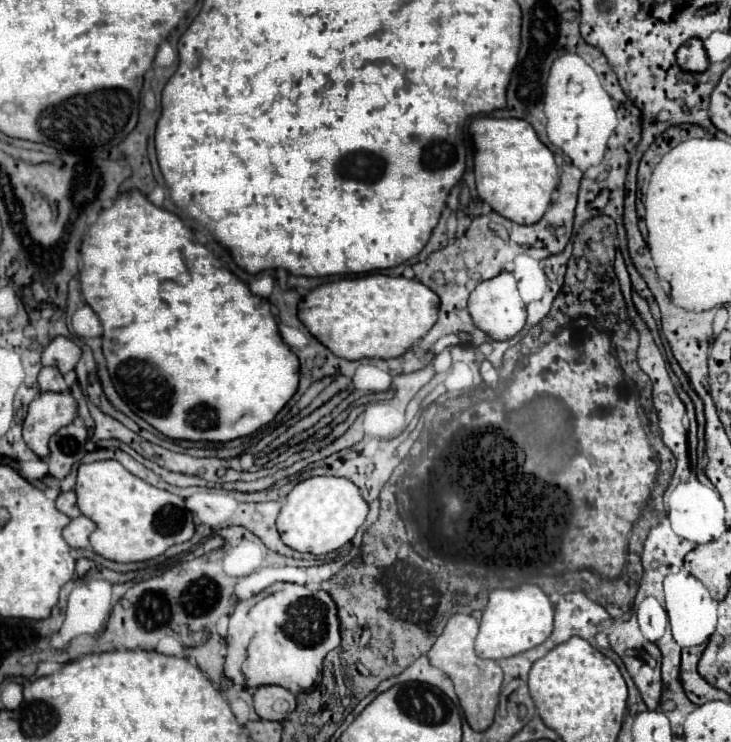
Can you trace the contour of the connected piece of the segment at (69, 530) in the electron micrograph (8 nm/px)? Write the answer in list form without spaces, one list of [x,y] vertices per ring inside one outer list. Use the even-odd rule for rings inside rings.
[[[79,516],[79,518],[73,518],[69,522],[69,526],[65,526],[63,538],[67,540],[67,544],[71,548],[87,548],[89,546],[89,536],[95,528],[97,528],[95,522],[91,522],[87,516]]]

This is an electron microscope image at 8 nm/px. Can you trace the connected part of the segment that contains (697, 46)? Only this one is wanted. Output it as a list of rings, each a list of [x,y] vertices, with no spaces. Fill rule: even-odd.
[[[699,38],[687,40],[679,50],[677,50],[677,64],[687,70],[687,72],[703,72],[709,66],[709,58],[705,54],[703,42]]]

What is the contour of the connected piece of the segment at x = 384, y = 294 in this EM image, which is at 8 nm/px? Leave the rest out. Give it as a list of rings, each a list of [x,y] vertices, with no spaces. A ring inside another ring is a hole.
[[[367,274],[341,278],[323,286],[313,288],[299,302],[299,320],[309,328],[309,332],[323,342],[335,356],[345,360],[361,360],[361,358],[397,358],[407,352],[421,336],[425,336],[439,314],[439,296],[421,284],[417,278],[409,280],[405,276],[385,276],[385,274]]]

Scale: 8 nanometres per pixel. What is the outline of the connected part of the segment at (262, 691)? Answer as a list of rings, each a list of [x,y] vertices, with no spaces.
[[[259,686],[255,690],[255,712],[263,720],[285,720],[295,710],[295,694],[281,686]]]

